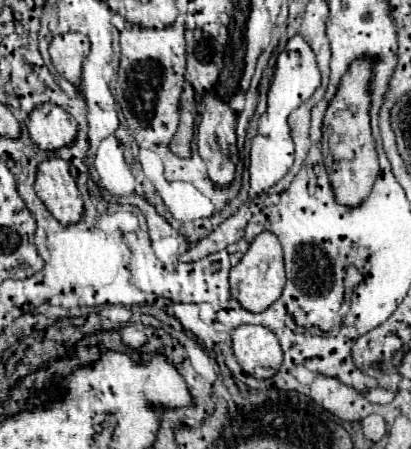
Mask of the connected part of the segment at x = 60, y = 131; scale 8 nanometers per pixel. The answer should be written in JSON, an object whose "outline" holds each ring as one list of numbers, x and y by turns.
{"outline":[[56,104,36,106,28,118,26,128,32,142,42,150,56,150,70,144,76,136,76,120]]}

